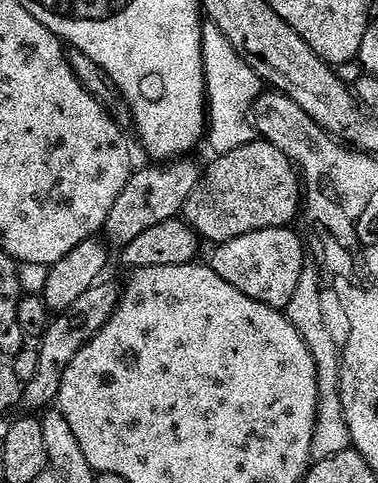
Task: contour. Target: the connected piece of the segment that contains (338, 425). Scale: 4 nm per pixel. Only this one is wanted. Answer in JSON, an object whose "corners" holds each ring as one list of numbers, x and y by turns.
{"corners":[[307,264,303,272,299,272,299,284,295,284,295,292,291,292,291,300,283,308,283,313,291,324,303,336,309,345,311,356,315,360,317,373,317,421,314,424,312,453,317,458,325,458,346,449,350,445,349,429,341,411,341,393,337,387,337,367,339,365,339,346,333,343,333,334,325,327,325,314,321,311,321,294,323,298,323,279,318,267]]}

